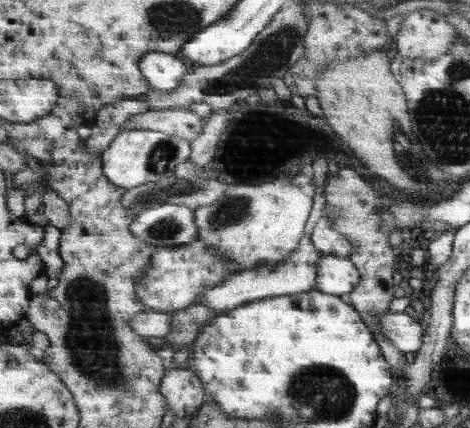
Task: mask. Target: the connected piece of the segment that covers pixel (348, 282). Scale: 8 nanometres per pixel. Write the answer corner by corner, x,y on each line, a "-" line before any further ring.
323,254
317,264
317,279
312,291
347,298
361,276
358,267
348,257

